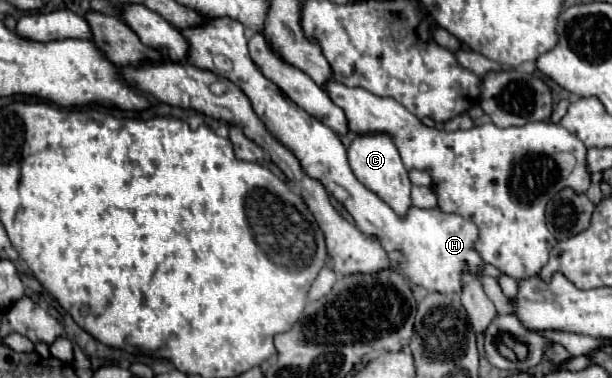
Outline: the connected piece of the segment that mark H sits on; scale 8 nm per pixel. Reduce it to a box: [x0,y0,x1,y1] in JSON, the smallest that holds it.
[183,18,483,294]

